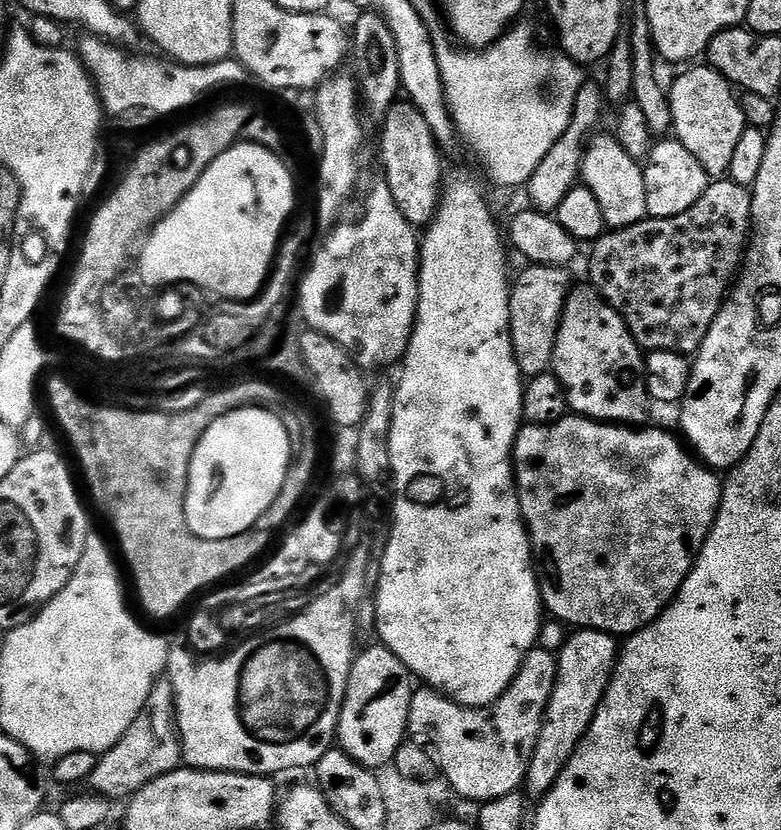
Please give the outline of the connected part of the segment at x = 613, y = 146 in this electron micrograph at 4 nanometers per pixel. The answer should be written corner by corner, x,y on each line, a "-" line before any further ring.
593,135
584,149
584,160
580,163
583,187
598,198
602,206
605,225
609,229
629,228
648,216
646,210
646,182
641,161
635,160
616,140
615,135

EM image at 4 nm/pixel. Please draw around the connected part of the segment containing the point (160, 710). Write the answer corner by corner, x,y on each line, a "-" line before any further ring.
159,680
153,686
142,712
126,730
126,734
110,750
101,753
88,784
97,795
105,796
111,801
116,802
120,798
128,800
154,778
176,771
181,762
173,688
168,681

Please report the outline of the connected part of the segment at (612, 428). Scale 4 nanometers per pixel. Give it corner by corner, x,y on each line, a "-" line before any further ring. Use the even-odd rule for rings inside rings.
569,414
553,424
528,424
521,427
516,435
514,449
514,475
516,491
520,498
520,517
528,530
528,540
532,543
532,558
536,570
536,580
540,584
540,599
543,607
552,611
551,615
565,625
581,628
596,628
600,632
610,632
617,638
627,638
633,632
645,628
657,620
660,613
672,602
672,597
690,574
696,553
710,534
716,511
720,509
720,499
724,486
719,476
707,464
700,463
695,455
679,439
653,426
621,426
605,424
599,420
589,420
583,416

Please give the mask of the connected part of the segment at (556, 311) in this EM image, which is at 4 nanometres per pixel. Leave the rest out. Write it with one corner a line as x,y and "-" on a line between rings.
550,264
524,266
510,284
510,338
516,365
521,377
531,378
549,371
556,345
560,316
564,313
564,302
574,281
568,277
567,267

